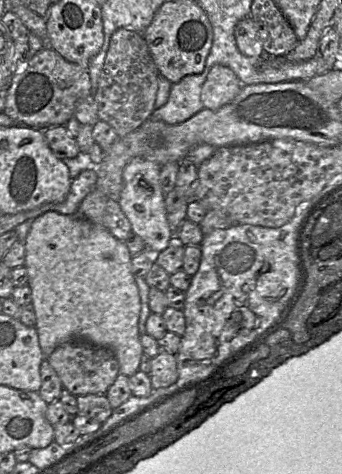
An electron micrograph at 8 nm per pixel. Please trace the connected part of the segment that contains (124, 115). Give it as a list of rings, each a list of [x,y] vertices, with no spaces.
[[[125,28],[116,30],[109,43],[98,87],[94,94],[92,94],[98,106],[99,120],[105,121],[112,126],[119,137],[123,137],[136,130],[150,118],[152,112],[155,110],[159,76],[159,71],[142,34]]]

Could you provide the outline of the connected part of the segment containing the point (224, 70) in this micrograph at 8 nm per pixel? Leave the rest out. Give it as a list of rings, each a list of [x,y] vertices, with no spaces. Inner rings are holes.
[[[214,65],[201,89],[203,108],[220,109],[230,103],[243,86],[231,69],[222,65]]]

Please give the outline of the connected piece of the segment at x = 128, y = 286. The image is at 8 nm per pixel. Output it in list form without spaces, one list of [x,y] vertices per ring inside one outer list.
[[[49,211],[32,221],[31,228],[24,241],[24,247],[24,267],[26,268],[28,275],[27,286],[31,289],[31,305],[36,316],[35,329],[38,334],[38,341],[43,354],[43,360],[46,359],[56,347],[62,344],[69,342],[86,342],[111,350],[119,363],[119,373],[126,375],[127,377],[135,374],[139,370],[140,360],[144,354],[140,342],[141,334],[139,332],[141,303],[138,287],[136,285],[134,274],[132,273],[133,256],[130,255],[125,241],[115,238],[102,224],[90,222],[81,216],[69,216]]]

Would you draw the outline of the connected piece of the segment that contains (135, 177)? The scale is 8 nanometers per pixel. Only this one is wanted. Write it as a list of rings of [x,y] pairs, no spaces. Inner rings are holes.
[[[136,157],[123,170],[123,188],[117,201],[131,223],[133,233],[140,236],[146,248],[159,253],[169,246],[174,231],[168,223],[165,196],[160,183],[161,165]]]

